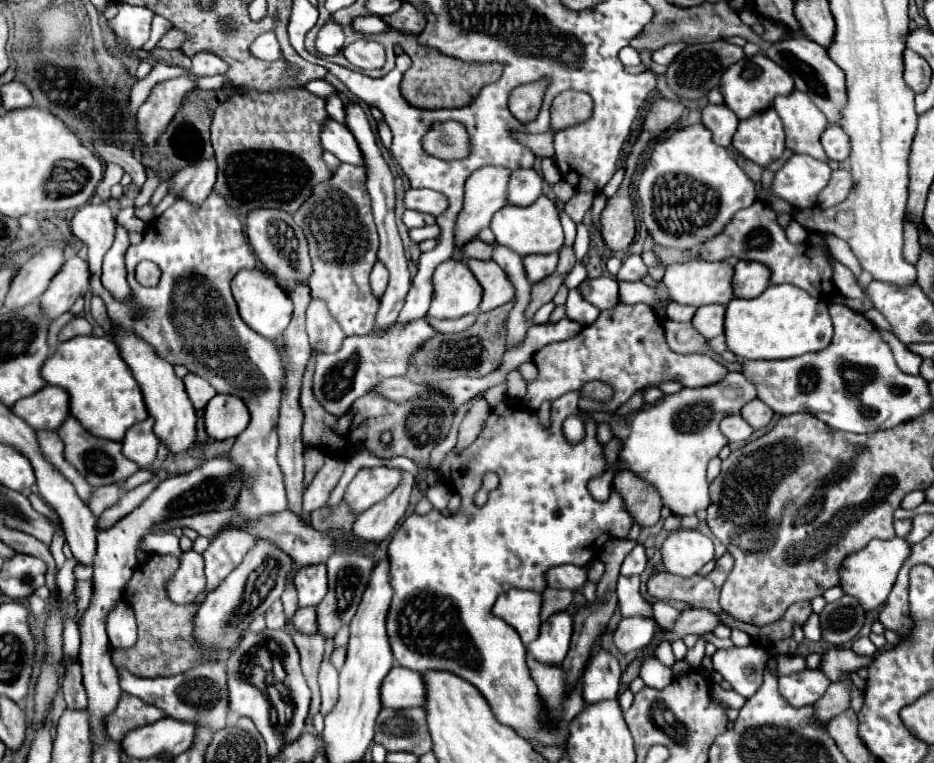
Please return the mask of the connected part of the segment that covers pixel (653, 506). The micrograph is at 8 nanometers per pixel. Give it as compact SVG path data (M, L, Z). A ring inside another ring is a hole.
M622 470L614 478L614 486L622 494L634 522L638 522L640 526L654 526L660 520L662 498L652 484L636 478L636 474L628 470Z

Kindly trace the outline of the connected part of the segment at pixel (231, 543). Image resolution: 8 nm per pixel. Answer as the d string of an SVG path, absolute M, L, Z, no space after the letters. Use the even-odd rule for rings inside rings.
M238 528L222 530L216 538L212 538L208 550L202 554L206 562L208 588L196 598L196 602L202 602L204 596L214 590L242 562L244 554L254 546L254 540L254 536L248 536Z

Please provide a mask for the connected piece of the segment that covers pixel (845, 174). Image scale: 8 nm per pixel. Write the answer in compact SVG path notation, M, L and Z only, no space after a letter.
M842 168L834 170L828 186L818 196L818 206L830 208L830 206L844 202L844 198L850 194L852 186L854 186L854 182L852 182L852 174L848 170L842 170Z

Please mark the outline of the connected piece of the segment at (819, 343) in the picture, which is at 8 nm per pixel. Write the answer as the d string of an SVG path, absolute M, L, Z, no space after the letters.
M790 284L768 286L752 300L732 298L728 302L724 336L728 350L742 360L786 360L806 352L818 352L832 340L828 302Z

